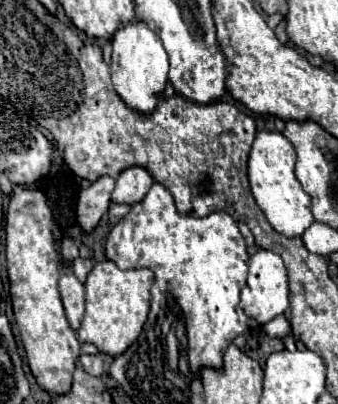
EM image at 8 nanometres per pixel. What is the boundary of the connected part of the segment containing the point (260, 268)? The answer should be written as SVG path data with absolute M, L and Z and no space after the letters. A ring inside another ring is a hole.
M257 249L257 253L249 259L249 275L247 287L241 289L241 303L239 307L245 311L247 317L253 317L257 323L267 323L289 309L289 287L287 287L287 271L281 257L267 249Z

